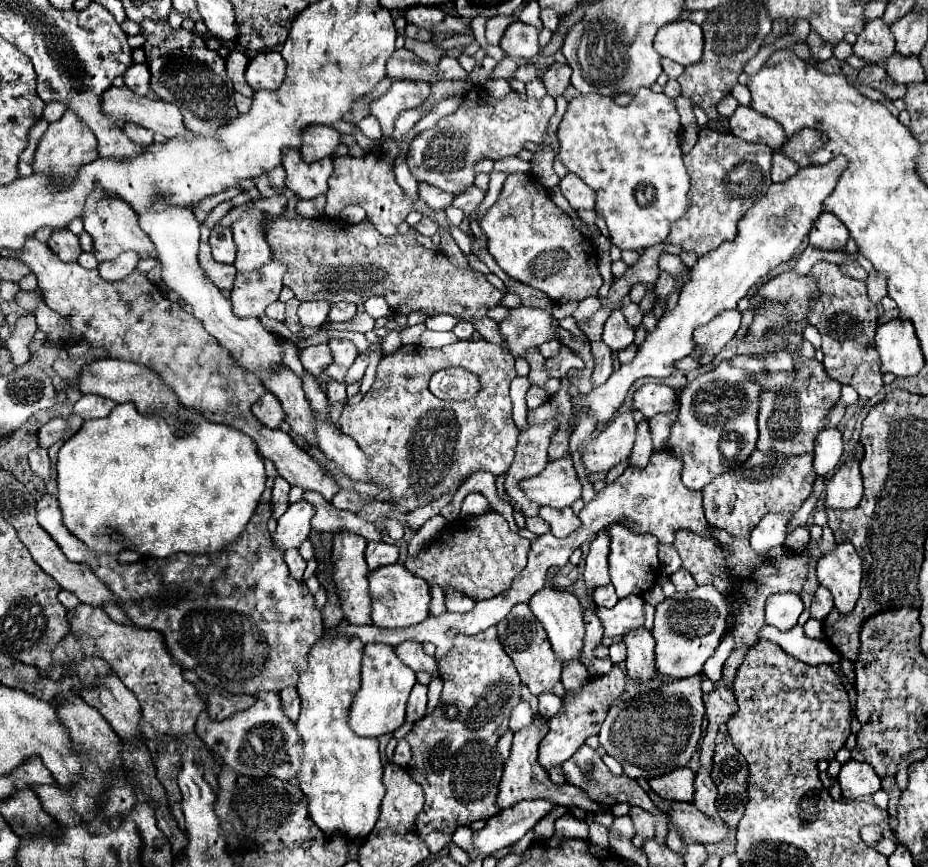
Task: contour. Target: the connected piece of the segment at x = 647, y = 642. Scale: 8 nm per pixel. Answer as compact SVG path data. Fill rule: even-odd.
M632 629L624 635L624 643L628 647L626 653L626 671L632 679L648 681L654 677L654 637L648 629Z

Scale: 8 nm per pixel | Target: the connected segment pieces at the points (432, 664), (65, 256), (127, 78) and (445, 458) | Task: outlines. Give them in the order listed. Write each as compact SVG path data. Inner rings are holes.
M400 643L396 647L396 655L402 659L404 665L408 665L412 671L420 673L420 671L426 671L430 673L432 677L436 677L438 673L438 665L436 665L436 659L426 655L422 645L420 643Z
M58 229L48 239L48 247L62 259L62 261L76 261L82 253L78 235L74 235L70 229Z
M130 65L124 73L124 83L138 95L146 95L150 89L150 71L146 65Z
M484 339L458 341L442 349L402 345L396 353L384 355L380 359L376 379L372 383L372 389L364 395L364 399L354 407L346 405L340 417L340 431L350 435L358 443L358 447L366 453L370 483L390 493L388 503L396 511L410 513L418 507L432 503L450 489L460 487L470 475L478 471L490 471L496 477L508 471L514 459L516 437L518 437L518 427L512 421L512 403L508 397L508 387L514 377L516 371L512 353ZM446 367L464 367L470 373L474 373L480 381L476 397L468 401L442 401L434 397L428 391L428 381L432 373Z

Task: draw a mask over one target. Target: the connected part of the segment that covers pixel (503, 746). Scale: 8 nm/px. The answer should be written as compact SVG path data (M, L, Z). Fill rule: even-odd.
M508 729L498 741L498 753L502 755L502 761L506 761L510 757L510 745L512 745L512 731Z

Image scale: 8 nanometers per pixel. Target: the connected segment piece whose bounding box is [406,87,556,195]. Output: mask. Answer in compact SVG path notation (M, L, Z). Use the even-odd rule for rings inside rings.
M472 87L462 99L458 111L442 117L436 127L422 131L412 141L406 157L408 167L420 183L458 195L474 183L472 167L476 161L516 157L528 141L540 145L554 111L556 103L550 95L542 99L522 99L512 91L504 99L494 99L484 91L484 87Z

